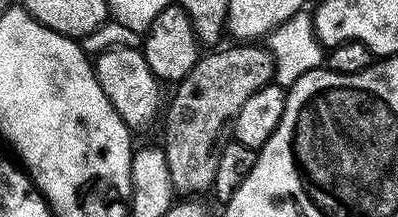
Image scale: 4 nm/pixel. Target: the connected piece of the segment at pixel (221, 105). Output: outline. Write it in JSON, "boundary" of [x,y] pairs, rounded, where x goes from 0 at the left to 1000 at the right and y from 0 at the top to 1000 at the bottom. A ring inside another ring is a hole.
{"boundary":[[[585,194],[578,221],[525,230],[490,286],[470,359],[442,373],[435,447],[422,447],[425,502],[412,502],[420,783],[430,783],[437,889],[485,912],[515,885],[545,811],[545,751],[555,737],[555,622],[568,622],[601,525],[611,470],[661,396],[688,382],[691,258],[653,221],[646,194]]]}

